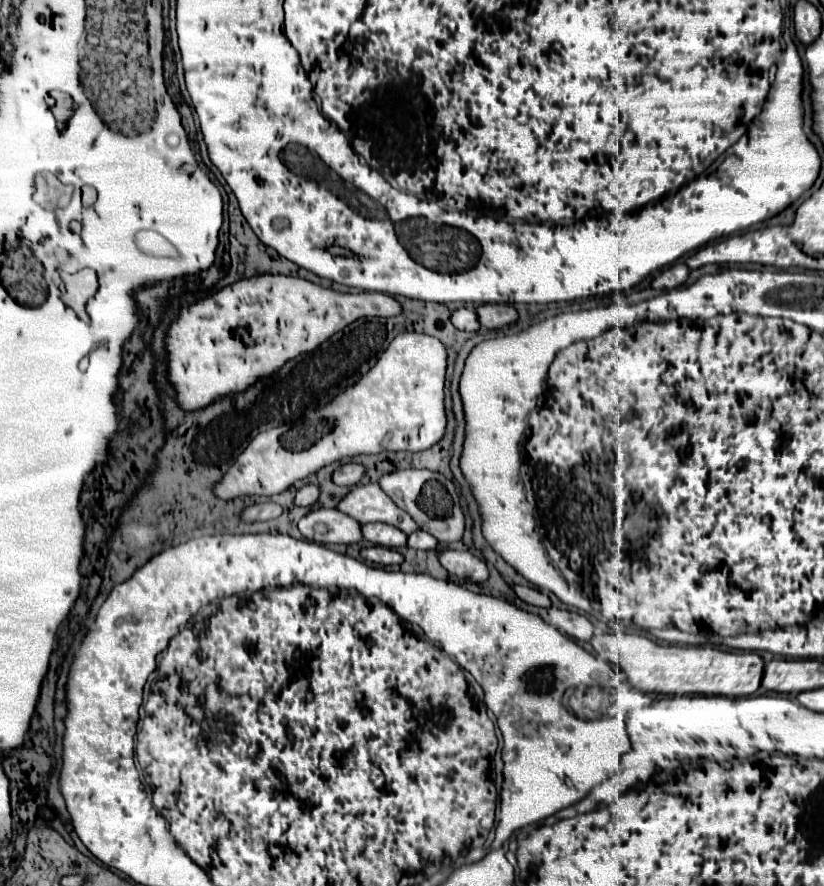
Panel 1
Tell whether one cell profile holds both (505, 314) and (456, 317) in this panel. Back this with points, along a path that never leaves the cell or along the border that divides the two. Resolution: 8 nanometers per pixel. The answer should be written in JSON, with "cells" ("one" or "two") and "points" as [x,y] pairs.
{"cells":"two","points":[[475,307],[475,314],[478,316],[478,323],[480,324],[482,331]]}

